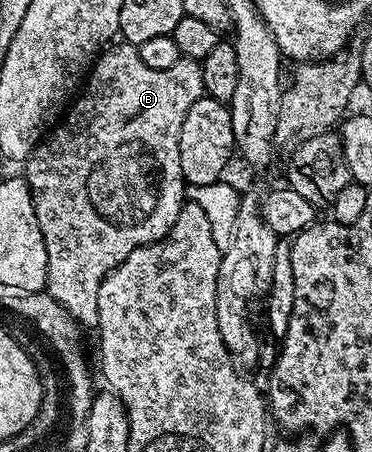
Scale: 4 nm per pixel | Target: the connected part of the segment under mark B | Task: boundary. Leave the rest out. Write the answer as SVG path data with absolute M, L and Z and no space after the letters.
M125 41L115 42L95 58L80 94L69 104L68 110L61 116L57 126L43 138L37 149L26 160L24 178L32 193L36 221L40 221L40 233L44 233L44 249L48 249L48 277L45 290L83 328L94 329L98 326L98 294L107 273L114 267L119 267L128 257L128 253L165 239L166 234L176 225L176 217L180 217L180 209L184 202L184 180L180 169L180 125L184 125L188 109L192 109L192 105L196 105L196 101L203 98L203 95L204 73L199 60L179 57L176 65L172 65L172 69L148 69L148 65L140 61L140 53L135 44Z

